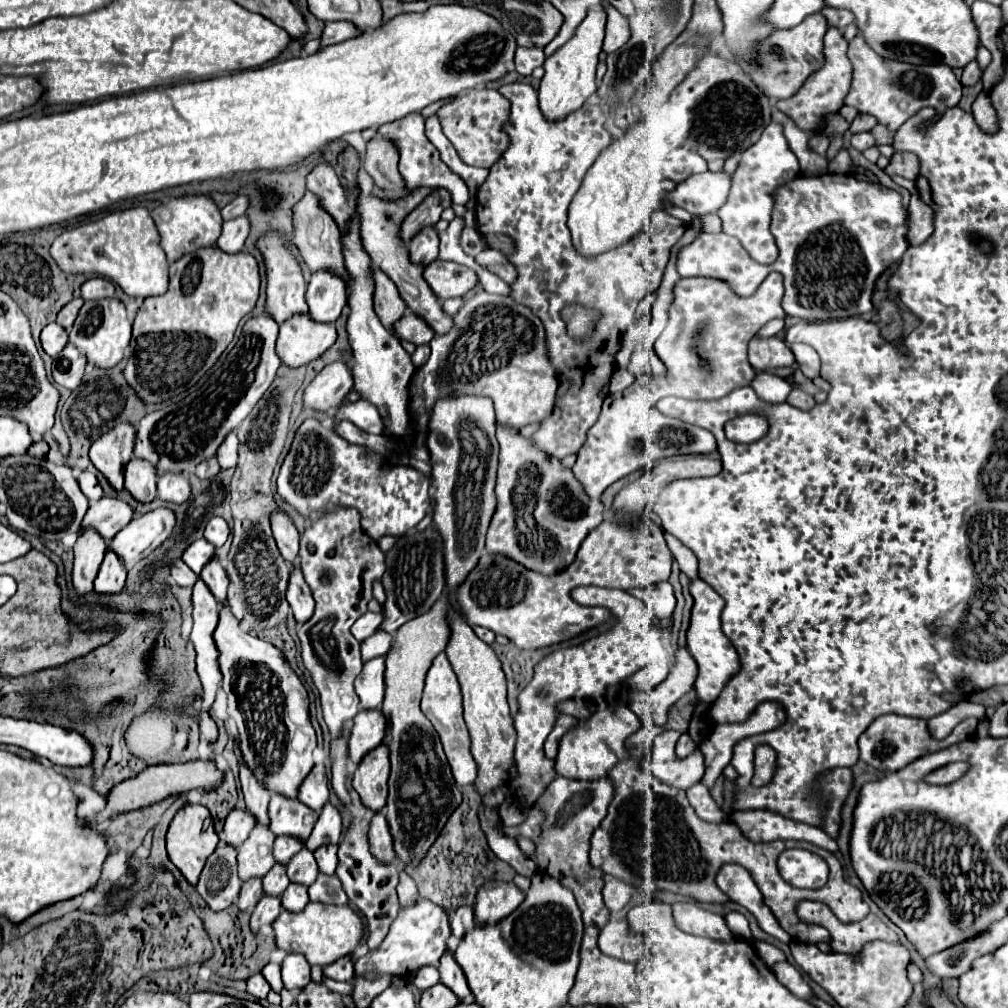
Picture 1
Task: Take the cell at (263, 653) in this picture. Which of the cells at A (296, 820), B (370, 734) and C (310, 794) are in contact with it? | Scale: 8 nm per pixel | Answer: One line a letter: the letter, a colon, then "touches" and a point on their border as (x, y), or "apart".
A: touches (283, 794)
B: apart
C: touches (304, 778)

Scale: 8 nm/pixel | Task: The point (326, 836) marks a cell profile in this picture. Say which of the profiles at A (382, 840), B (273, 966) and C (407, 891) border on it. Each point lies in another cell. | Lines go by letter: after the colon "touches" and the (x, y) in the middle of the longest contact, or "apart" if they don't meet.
A: apart
B: apart
C: apart

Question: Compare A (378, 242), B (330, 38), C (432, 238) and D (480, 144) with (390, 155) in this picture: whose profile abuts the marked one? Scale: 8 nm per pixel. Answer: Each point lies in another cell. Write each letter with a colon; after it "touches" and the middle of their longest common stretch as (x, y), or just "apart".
A: touches (398, 199)
B: apart
C: apart
D: apart

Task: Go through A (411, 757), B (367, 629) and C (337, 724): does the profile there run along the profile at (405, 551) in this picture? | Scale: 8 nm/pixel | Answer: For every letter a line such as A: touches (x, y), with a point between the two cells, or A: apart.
A: touches (418, 615)
B: touches (382, 620)
C: touches (386, 567)

